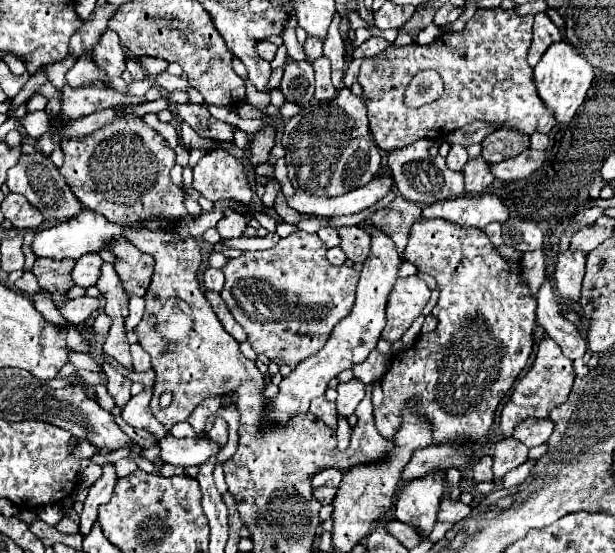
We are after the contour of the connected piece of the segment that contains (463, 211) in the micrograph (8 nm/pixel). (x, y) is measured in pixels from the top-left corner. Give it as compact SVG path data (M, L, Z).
M461 196L453 200L435 202L423 208L421 218L443 218L447 222L471 228L485 228L489 222L505 222L507 208L497 196Z

